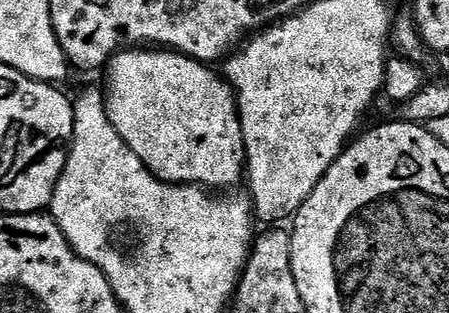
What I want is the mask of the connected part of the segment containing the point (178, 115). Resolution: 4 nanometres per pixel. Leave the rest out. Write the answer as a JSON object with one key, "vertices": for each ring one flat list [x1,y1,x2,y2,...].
{"vertices":[[135,46,127,48,113,56,110,59,108,67,105,69,106,88,104,95,106,97,106,113,116,126,116,134,124,138,124,142,140,158,140,162,150,171,157,180,163,180,165,184,197,184,207,190,230,190,234,183,244,176,246,167,246,147,242,137,242,127,238,117,238,102,236,93,221,75,213,72,209,63,201,60,193,60,190,56,183,56,181,52,171,52,169,50,159,50,154,46]]}

